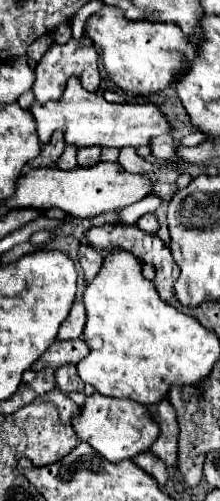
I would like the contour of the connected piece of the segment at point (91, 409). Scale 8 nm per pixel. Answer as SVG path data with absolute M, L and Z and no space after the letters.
M93 393L81 405L81 413L73 417L73 429L79 435L79 441L89 443L95 451L99 451L105 459L117 463L121 459L133 459L135 455L149 451L153 441L159 435L157 423L151 419L145 405L129 399L109 399L101 393Z

